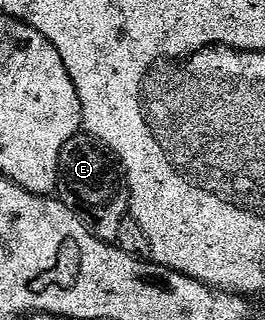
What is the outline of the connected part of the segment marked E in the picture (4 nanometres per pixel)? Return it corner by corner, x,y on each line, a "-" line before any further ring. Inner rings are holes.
88,134
72,136
63,146
59,154
55,196
73,211
83,226
87,226
91,235
106,242
116,241
119,226
131,212
125,169
103,141

